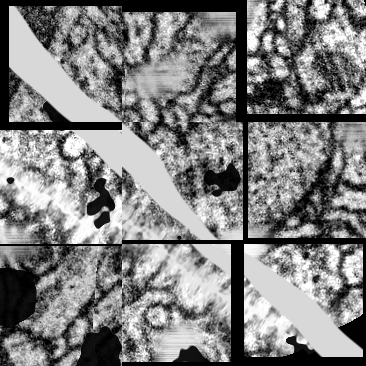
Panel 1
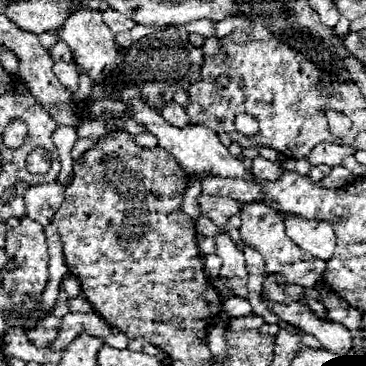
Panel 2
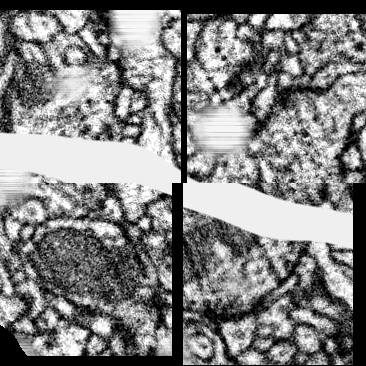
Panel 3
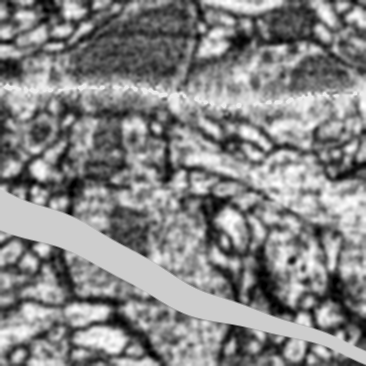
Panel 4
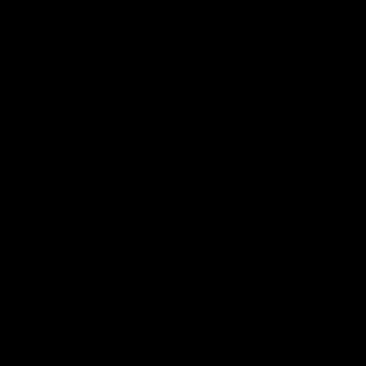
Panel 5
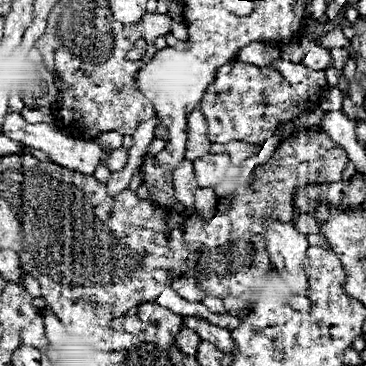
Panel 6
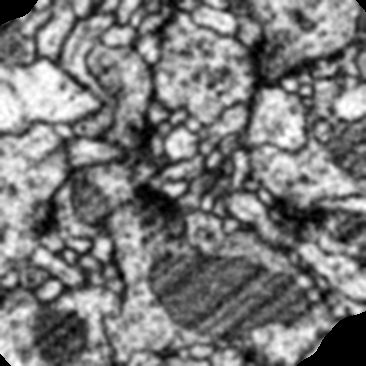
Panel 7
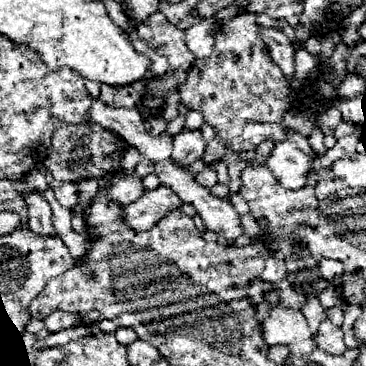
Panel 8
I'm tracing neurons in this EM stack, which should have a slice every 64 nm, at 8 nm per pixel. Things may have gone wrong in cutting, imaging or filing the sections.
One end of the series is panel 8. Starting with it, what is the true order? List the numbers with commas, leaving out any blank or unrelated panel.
8, 7, 6, 4, 3, 2, 1

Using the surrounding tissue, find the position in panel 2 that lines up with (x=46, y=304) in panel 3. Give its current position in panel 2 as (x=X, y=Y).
(x=127, y=26)

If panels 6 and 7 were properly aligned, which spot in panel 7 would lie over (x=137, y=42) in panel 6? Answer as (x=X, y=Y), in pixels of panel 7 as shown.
(x=326, y=118)

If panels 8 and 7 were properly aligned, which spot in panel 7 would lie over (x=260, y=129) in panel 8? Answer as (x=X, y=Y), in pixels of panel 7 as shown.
(x=241, y=106)

